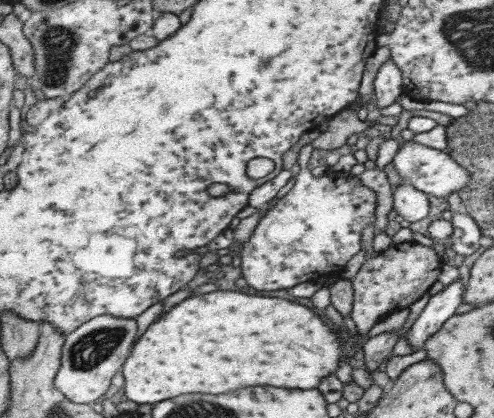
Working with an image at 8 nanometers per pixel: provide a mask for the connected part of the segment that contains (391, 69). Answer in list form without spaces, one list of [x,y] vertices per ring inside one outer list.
[[[389,57],[375,71],[373,79],[372,107],[379,111],[382,107],[392,105],[402,91],[401,73]]]

